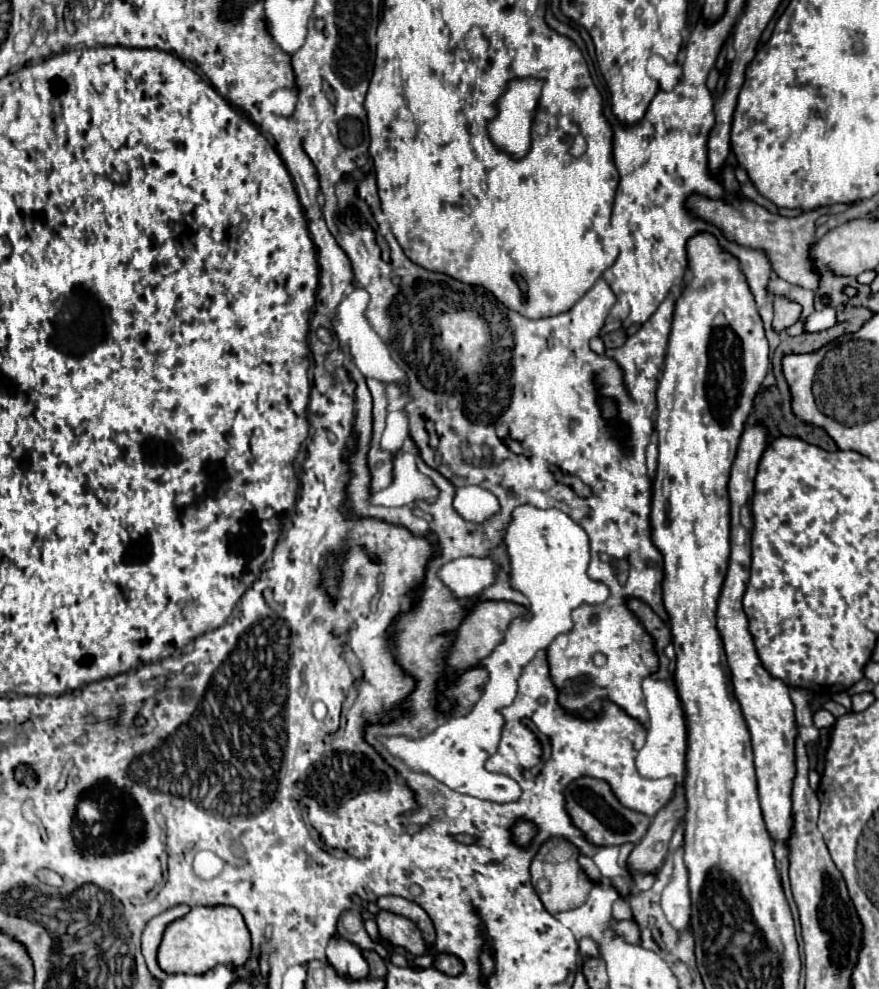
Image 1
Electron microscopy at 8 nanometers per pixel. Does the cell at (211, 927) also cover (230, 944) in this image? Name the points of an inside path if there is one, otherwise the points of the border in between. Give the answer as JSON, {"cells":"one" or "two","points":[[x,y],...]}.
{"cells":"one","points":[[216,940]]}

